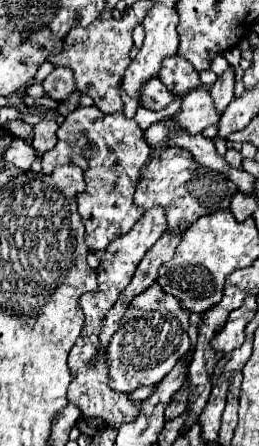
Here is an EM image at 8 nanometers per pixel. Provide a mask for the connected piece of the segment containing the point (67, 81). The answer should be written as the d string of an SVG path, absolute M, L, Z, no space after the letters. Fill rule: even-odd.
M54 68L52 74L42 82L42 86L46 96L56 102L64 102L76 90L72 70L66 70L66 68Z

